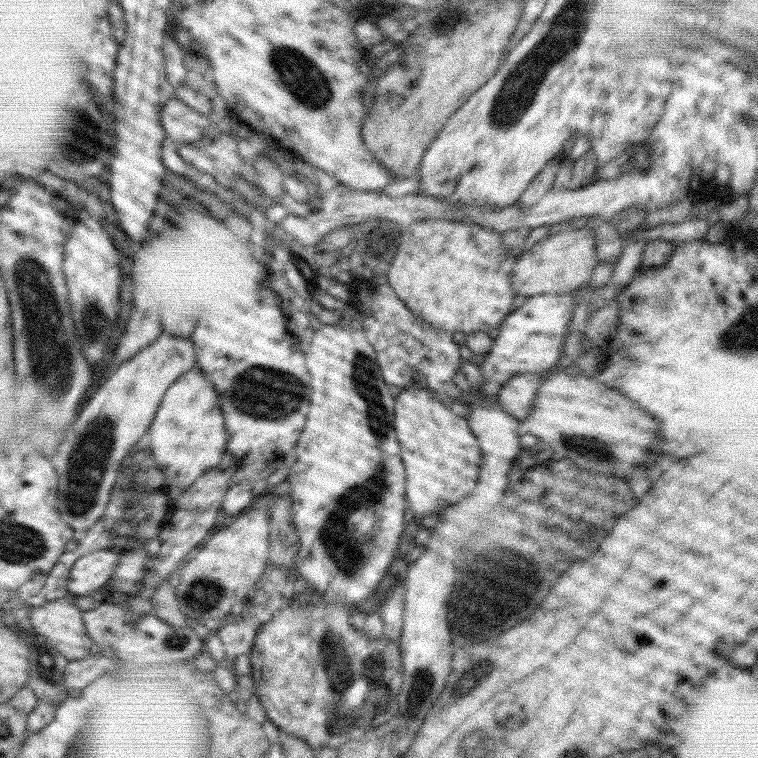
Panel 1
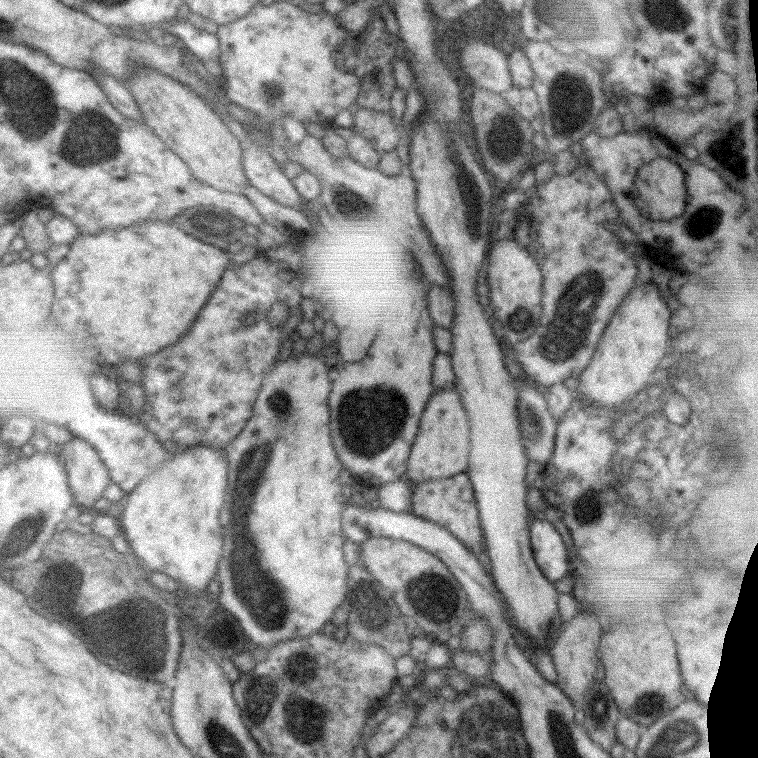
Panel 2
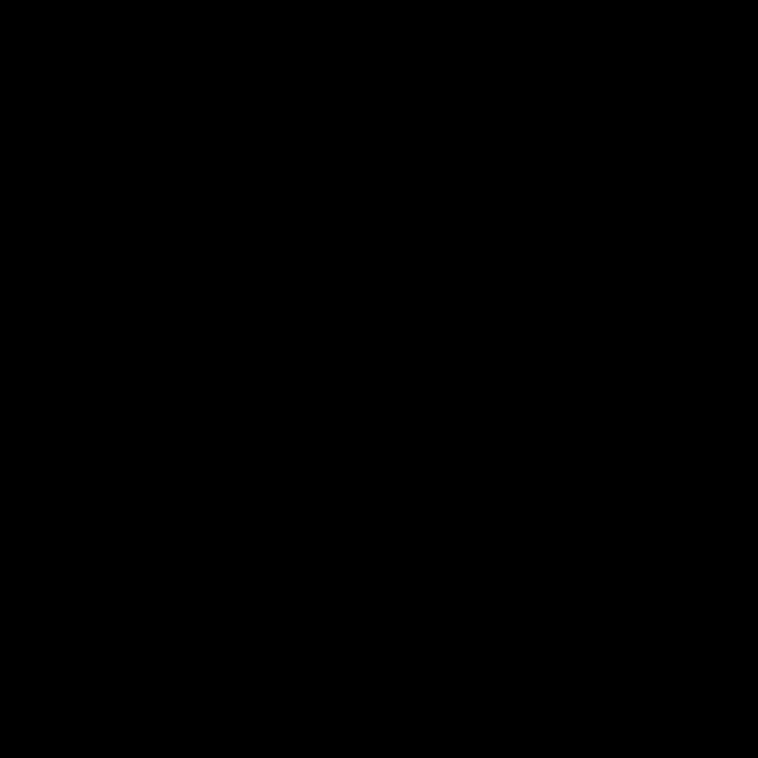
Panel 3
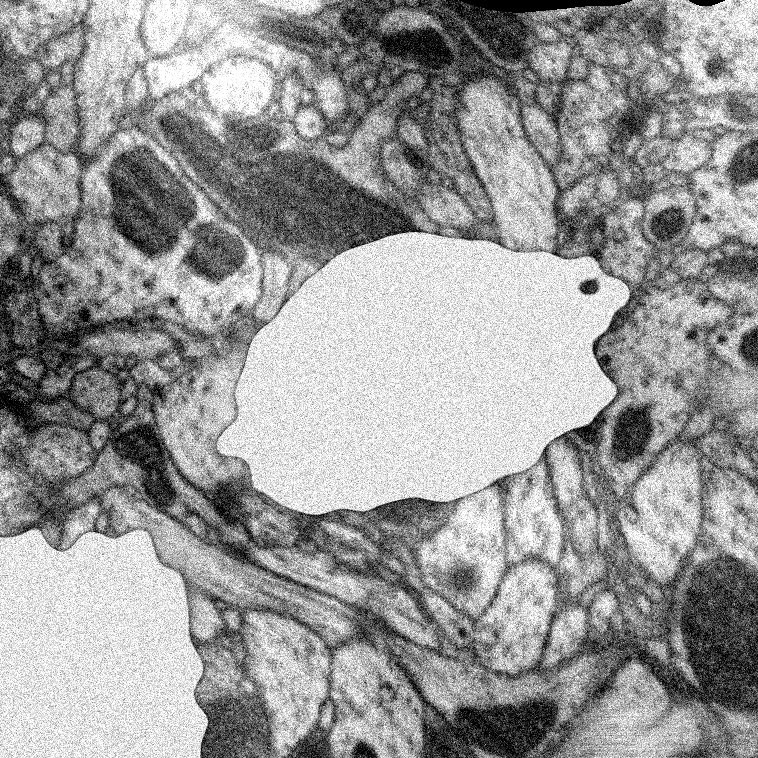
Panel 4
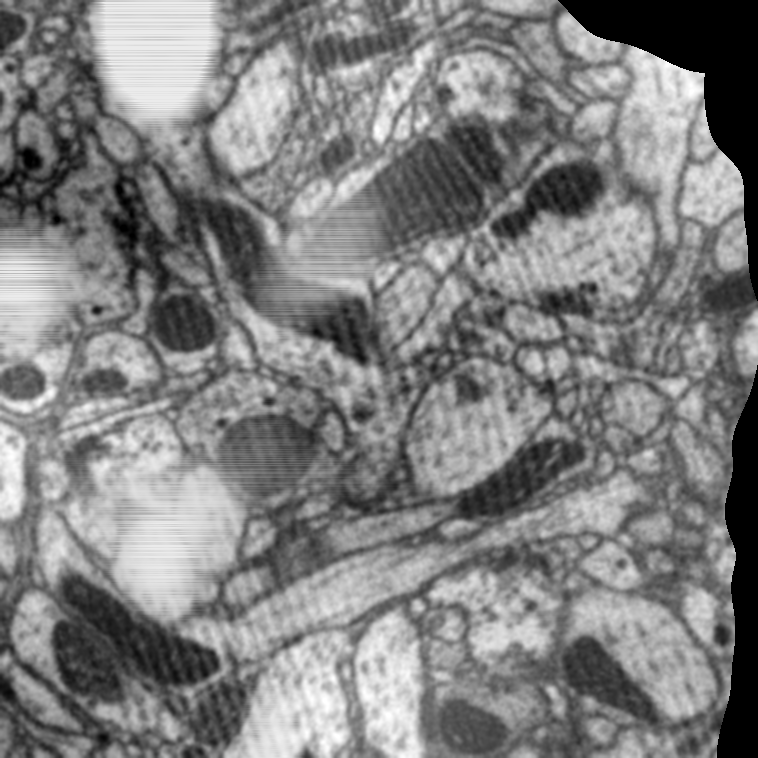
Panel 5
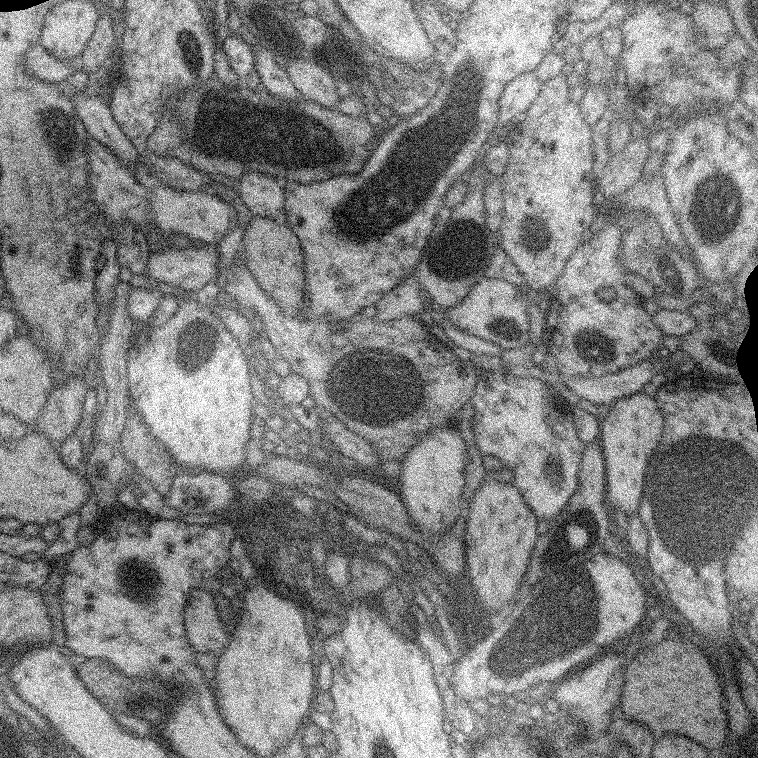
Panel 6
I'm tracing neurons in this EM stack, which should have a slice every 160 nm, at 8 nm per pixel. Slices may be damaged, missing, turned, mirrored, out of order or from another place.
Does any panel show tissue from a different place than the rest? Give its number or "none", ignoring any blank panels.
none

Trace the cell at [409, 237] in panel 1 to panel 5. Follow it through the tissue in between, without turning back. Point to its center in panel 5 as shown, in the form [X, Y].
[474, 422]

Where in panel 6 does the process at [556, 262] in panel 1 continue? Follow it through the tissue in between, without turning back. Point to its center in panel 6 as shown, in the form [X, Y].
[20, 378]

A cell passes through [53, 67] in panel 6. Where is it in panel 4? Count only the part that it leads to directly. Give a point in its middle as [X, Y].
[173, 72]

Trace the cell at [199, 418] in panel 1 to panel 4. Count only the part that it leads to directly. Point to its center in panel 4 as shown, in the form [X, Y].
[509, 634]

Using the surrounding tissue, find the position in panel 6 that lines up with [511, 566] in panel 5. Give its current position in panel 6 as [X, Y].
[135, 538]

